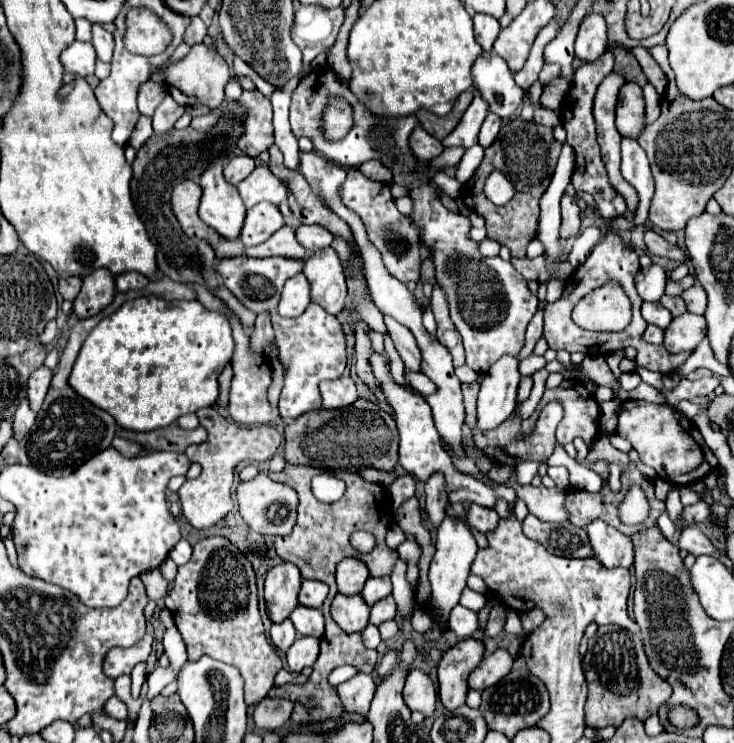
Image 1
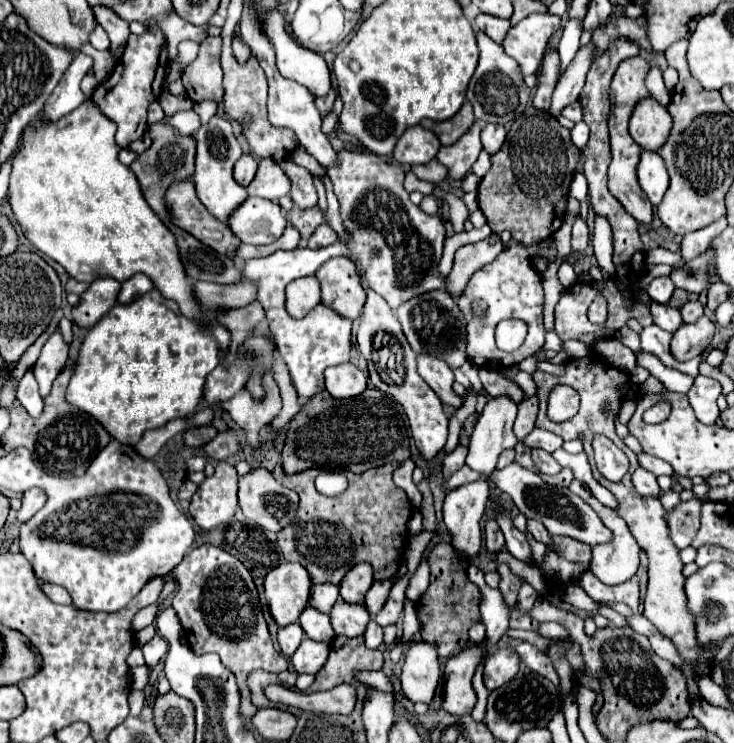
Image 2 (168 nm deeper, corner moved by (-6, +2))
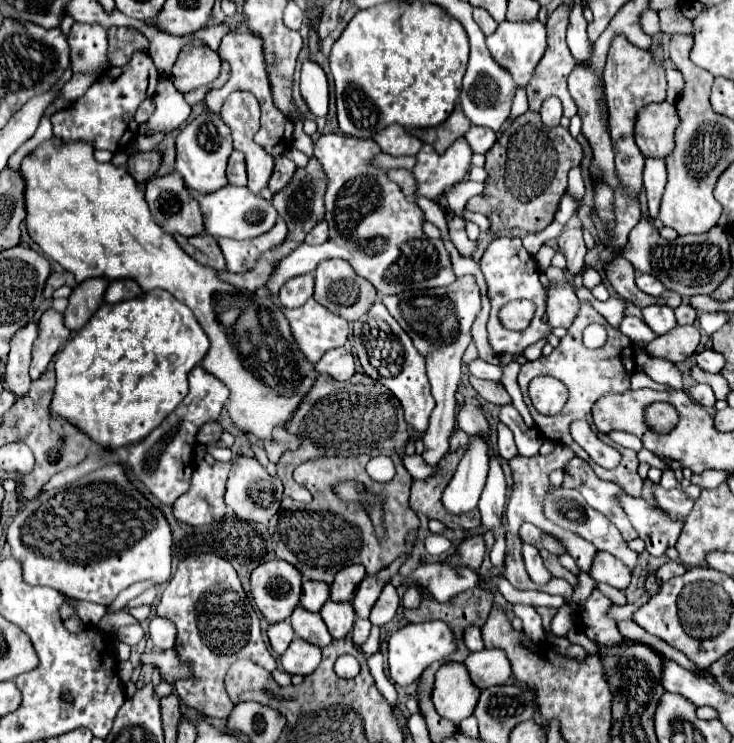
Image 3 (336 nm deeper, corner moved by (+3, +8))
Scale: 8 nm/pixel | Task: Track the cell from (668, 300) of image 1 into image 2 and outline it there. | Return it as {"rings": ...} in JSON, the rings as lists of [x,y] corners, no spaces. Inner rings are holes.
{"rings":[[[686,302],[686,304],[680,308],[680,312],[682,312],[684,322],[690,324],[690,322],[696,322],[696,320],[704,314],[704,306],[702,306],[700,302]]]}

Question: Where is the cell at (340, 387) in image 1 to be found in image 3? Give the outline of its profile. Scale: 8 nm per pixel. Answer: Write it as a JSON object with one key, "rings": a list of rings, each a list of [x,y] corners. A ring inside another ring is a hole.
{"rings":[[[335,348],[327,350],[323,358],[315,364],[315,370],[319,374],[329,374],[337,382],[347,382],[355,374],[353,366],[353,356],[345,348]]]}

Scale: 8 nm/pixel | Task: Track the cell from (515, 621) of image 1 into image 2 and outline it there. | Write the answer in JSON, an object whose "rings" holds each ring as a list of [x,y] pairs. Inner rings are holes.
{"rings":[[[546,622],[546,624],[540,624],[540,630],[538,630],[542,636],[546,638],[552,638],[552,640],[566,640],[568,638],[568,630],[560,624],[554,624],[554,622]]]}

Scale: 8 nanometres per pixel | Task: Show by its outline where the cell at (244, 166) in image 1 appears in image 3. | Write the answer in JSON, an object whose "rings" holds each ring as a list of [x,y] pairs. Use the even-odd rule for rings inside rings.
{"rings":[[[233,150],[233,154],[229,156],[227,178],[229,178],[229,184],[235,184],[235,186],[245,186],[245,184],[247,184],[245,156],[243,156],[239,150]]]}

